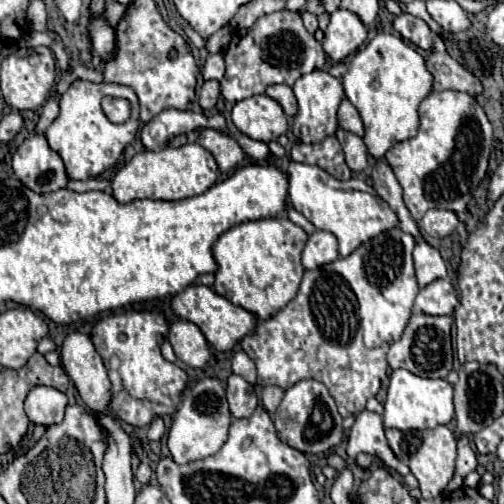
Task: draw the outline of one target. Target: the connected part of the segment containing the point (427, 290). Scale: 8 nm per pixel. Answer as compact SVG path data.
M438 279L436 283L422 287L416 295L416 309L426 315L452 315L456 303L456 291L446 279Z

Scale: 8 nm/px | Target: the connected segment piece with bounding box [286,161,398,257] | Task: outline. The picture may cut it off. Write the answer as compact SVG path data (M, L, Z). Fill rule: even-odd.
M296 161L288 163L286 175L288 175L288 197L294 209L302 213L316 229L334 233L342 257L348 257L356 247L376 237L380 231L398 227L398 217L394 215L394 211L362 179L338 181L318 165L306 165Z

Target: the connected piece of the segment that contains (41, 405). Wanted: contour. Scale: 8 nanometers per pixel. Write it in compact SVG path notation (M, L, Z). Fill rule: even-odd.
M44 385L34 387L24 401L28 419L44 427L60 423L64 419L66 405L68 405L68 397L62 391L56 391L54 387L44 387Z

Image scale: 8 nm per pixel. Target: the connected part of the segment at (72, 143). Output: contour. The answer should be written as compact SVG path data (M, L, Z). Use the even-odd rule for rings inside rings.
M76 79L70 89L62 95L60 99L60 115L58 119L48 127L46 139L48 145L62 157L66 173L70 179L88 179L88 177L98 177L106 169L110 169L122 155L124 147L130 145L136 137L140 119L138 119L138 97L130 87L124 85L114 85L114 83L92 83L92 81L80 81ZM102 97L122 97L130 101L132 113L130 119L124 123L112 123L102 107L100 101Z

